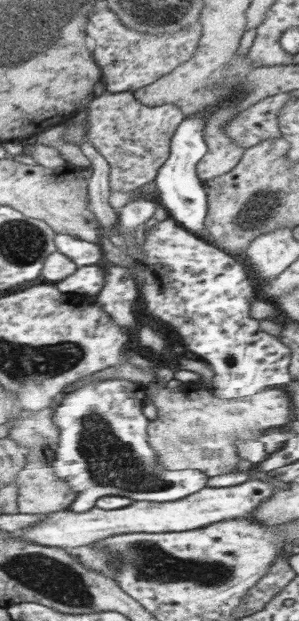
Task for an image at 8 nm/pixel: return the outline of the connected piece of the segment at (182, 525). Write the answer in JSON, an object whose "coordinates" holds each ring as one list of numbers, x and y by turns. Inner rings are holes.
{"coordinates":[[256,476,256,478,250,478,238,486,224,486,224,488,202,488,182,500,174,500,174,502,132,502,130,506,126,508,120,508,120,510,102,510,102,508,92,508,90,512,84,512,84,514,78,514,78,512,72,512,72,510,64,510,64,512,56,512,52,514,46,522,40,522,24,532,18,532,22,534,22,538,26,538,28,542,32,544,40,544,40,546,50,546,50,548,72,548,72,550,78,550,78,548,84,548,84,546,92,546,92,544,98,544,100,540,106,540,106,538,112,538,112,536,124,536,124,534,162,534,162,532,192,532,192,530,198,530,198,528,206,528,210,524,218,524,218,522,224,522,224,520,250,520,254,516,254,512,258,512,258,508,262,508,262,502,270,500,270,496,274,496,276,492,276,484,262,478,262,476]]}

